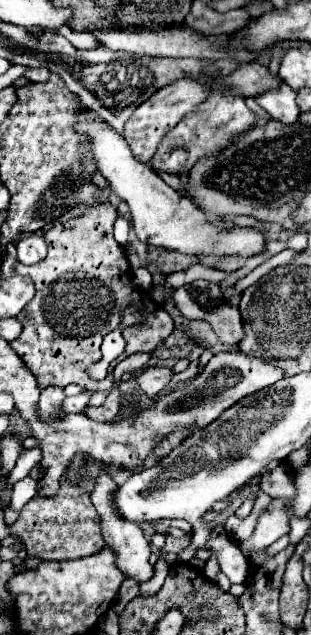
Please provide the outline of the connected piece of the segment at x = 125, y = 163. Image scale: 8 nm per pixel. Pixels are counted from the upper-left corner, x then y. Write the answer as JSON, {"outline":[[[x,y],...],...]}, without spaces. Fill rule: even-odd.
{"outline":[[[82,117],[76,123],[76,131],[84,135],[90,145],[92,153],[98,165],[98,171],[108,179],[114,193],[128,203],[132,213],[132,225],[142,243],[154,245],[154,247],[166,247],[176,249],[186,255],[256,255],[262,253],[266,247],[266,241],[258,229],[246,227],[246,229],[218,229],[208,225],[208,217],[186,197],[182,197],[178,191],[168,187],[148,163],[140,163],[134,159],[128,143],[124,137],[120,137],[104,119],[92,119]]]}

